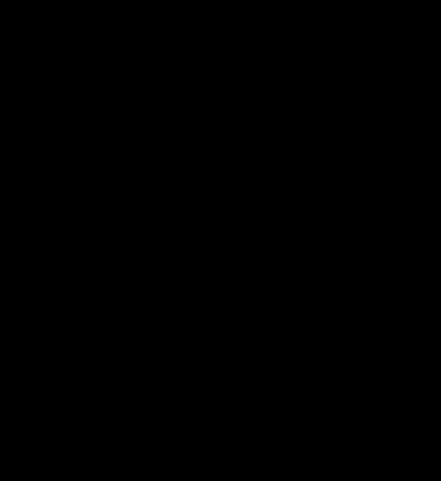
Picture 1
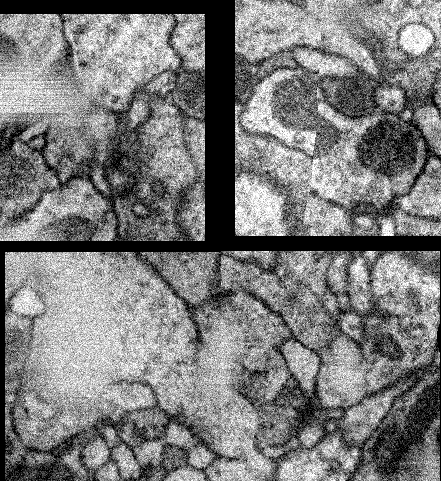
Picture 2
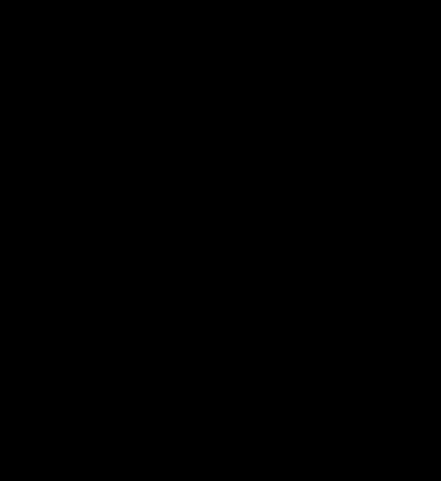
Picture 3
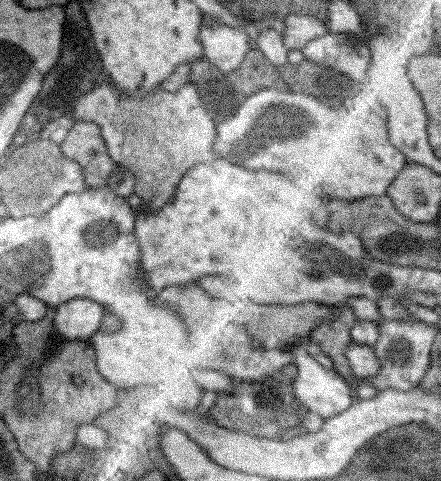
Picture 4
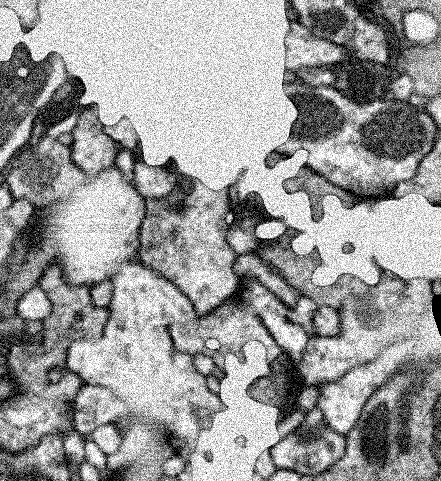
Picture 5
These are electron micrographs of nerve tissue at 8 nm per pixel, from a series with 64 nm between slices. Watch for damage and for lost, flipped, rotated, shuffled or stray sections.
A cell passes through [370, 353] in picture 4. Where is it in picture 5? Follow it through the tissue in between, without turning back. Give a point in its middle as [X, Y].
[327, 320]

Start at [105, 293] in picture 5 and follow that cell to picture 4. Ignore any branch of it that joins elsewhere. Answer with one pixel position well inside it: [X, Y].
[78, 320]

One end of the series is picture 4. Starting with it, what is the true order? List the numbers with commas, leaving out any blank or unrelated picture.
4, 2, 5

